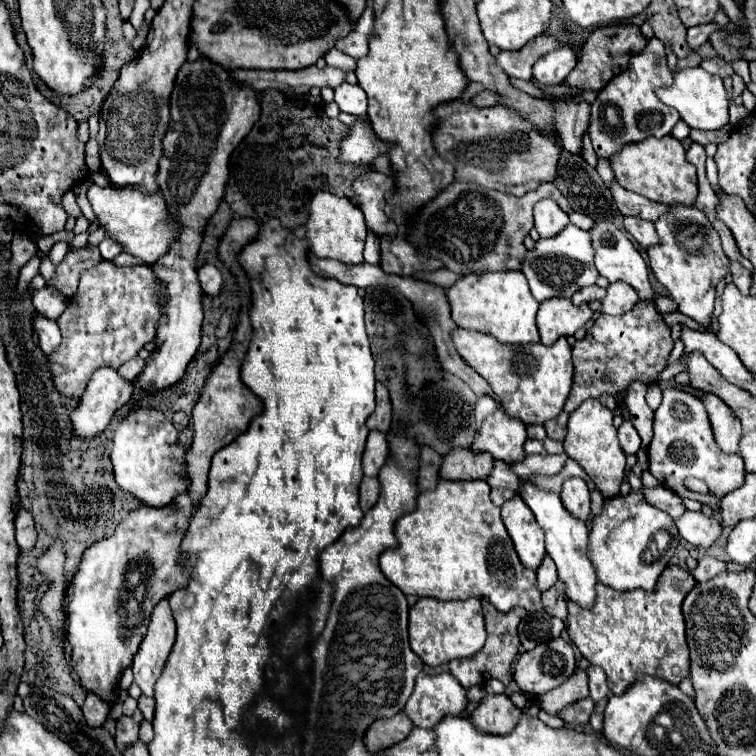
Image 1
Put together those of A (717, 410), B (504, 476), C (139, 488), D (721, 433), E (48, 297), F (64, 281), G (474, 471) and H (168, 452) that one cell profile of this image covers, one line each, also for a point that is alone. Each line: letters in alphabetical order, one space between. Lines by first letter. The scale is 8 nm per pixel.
A D
B
C H
E
F
G

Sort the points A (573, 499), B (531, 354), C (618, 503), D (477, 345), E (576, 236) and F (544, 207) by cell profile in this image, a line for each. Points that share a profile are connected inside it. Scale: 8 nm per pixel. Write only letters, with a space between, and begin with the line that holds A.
A
B D
C
E
F

